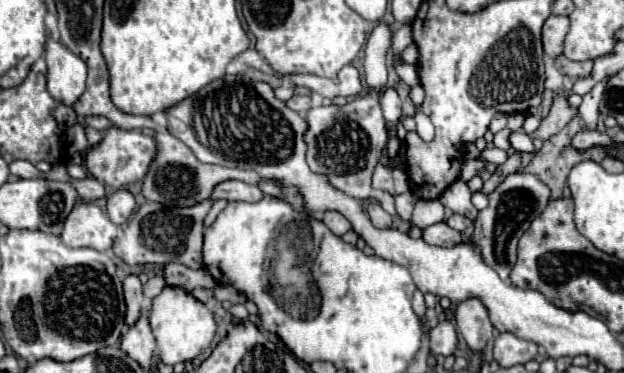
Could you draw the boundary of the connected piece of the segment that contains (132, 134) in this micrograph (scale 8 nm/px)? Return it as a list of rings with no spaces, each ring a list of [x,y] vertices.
[[[111,125],[103,133],[103,139],[97,145],[87,149],[85,167],[103,185],[119,189],[119,187],[125,187],[129,183],[143,179],[153,157],[155,157],[155,139],[153,137],[143,137],[139,131],[125,131],[121,127]]]

